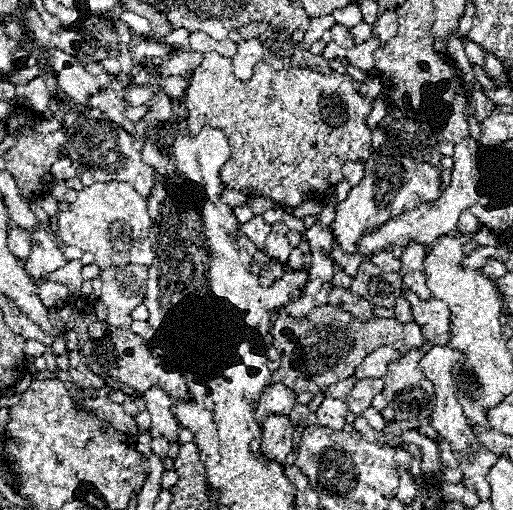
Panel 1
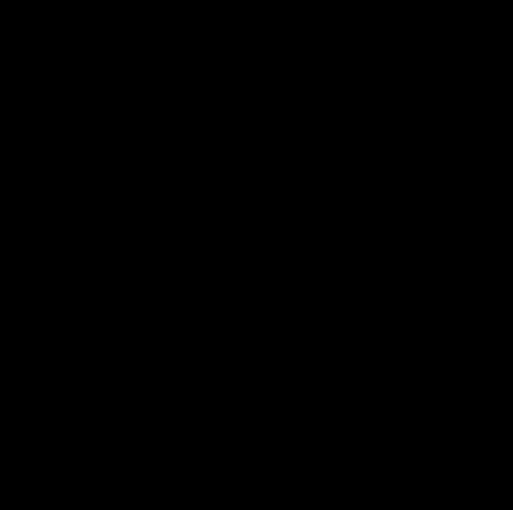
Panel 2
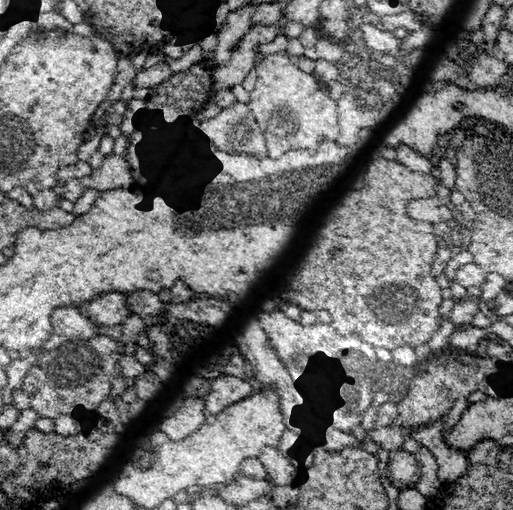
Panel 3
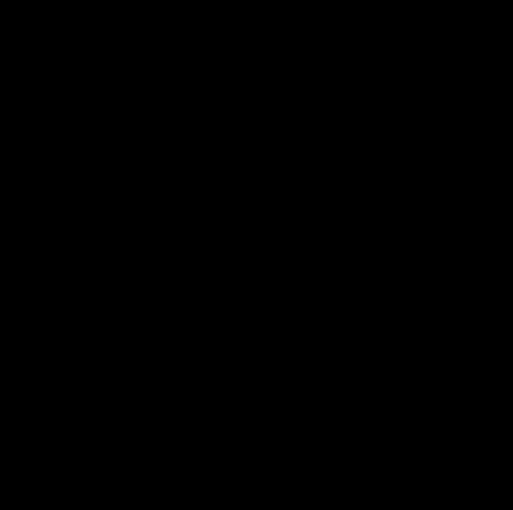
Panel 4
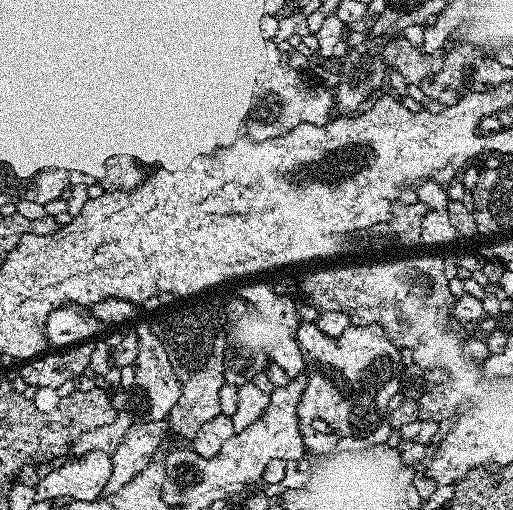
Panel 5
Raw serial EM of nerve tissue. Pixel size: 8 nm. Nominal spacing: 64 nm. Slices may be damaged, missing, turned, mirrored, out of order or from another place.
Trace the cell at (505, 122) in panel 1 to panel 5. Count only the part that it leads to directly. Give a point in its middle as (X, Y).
(411, 454)

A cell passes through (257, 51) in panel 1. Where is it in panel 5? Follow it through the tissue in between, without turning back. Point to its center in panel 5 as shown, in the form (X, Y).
(437, 230)

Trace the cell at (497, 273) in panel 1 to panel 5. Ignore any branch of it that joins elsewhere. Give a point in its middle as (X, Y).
(276, 471)

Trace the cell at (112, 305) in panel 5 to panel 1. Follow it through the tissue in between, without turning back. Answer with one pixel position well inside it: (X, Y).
(277, 441)

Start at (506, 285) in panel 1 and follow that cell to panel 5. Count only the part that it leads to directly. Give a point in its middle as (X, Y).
(293, 500)

